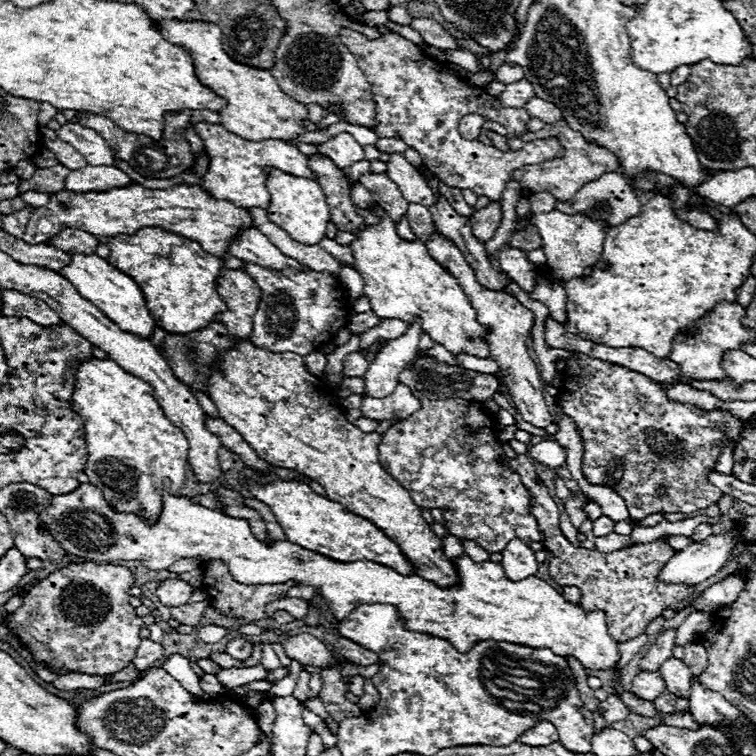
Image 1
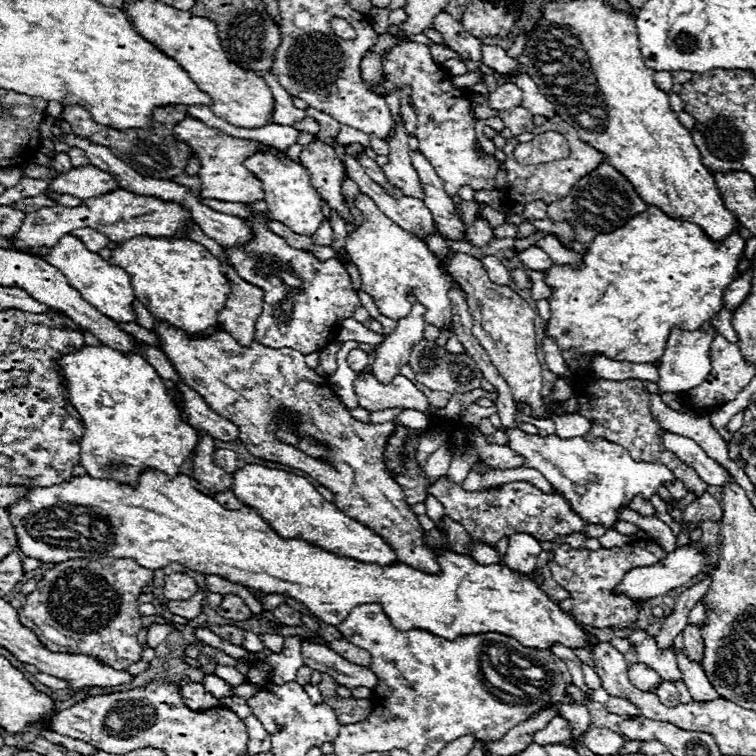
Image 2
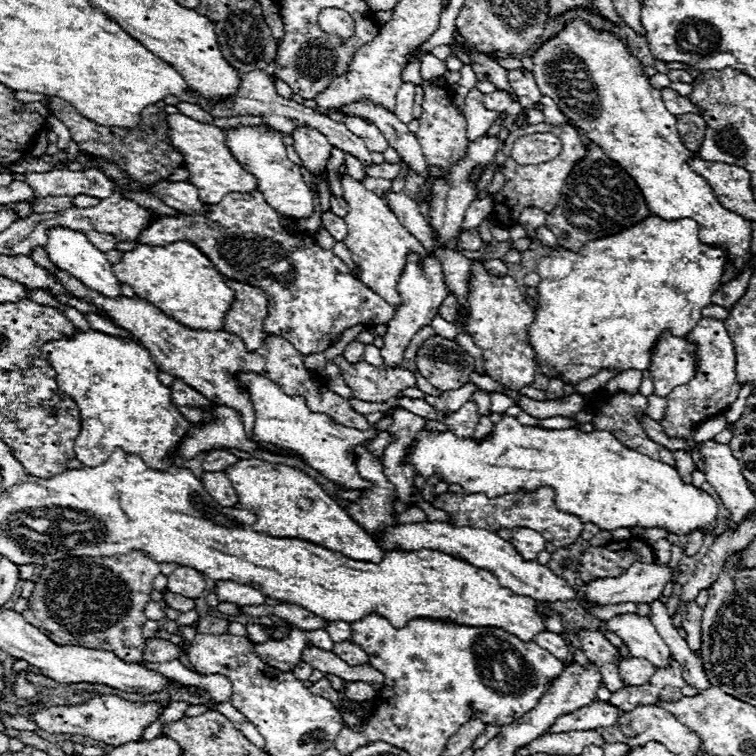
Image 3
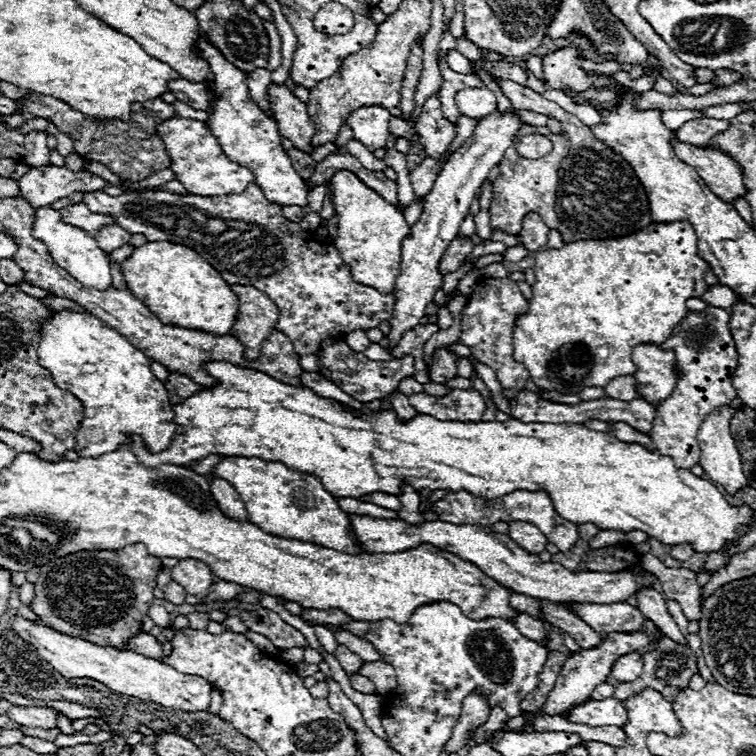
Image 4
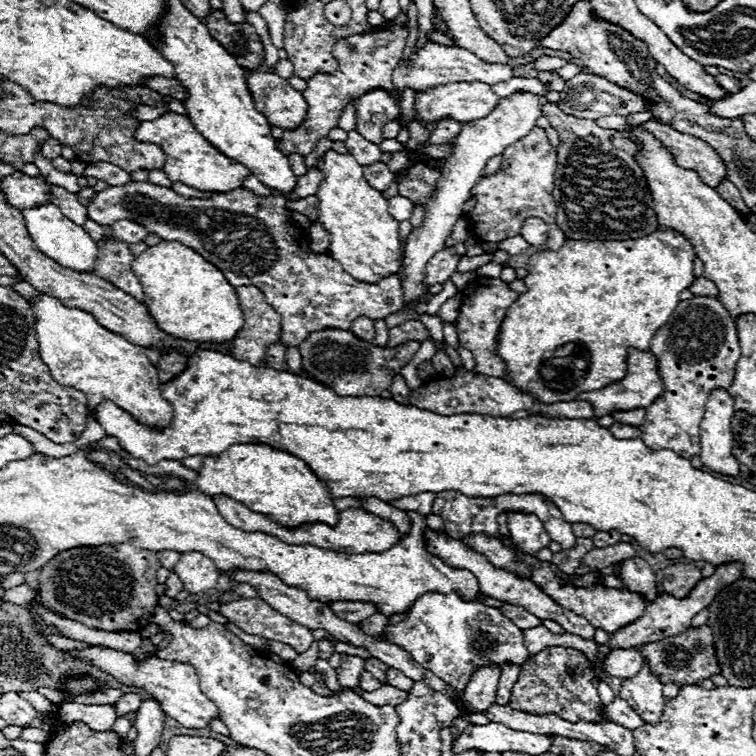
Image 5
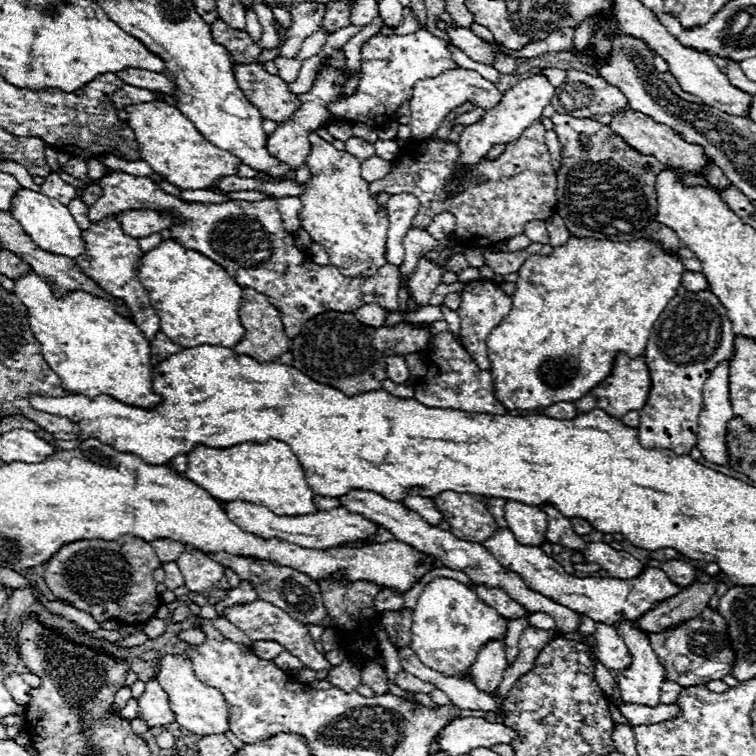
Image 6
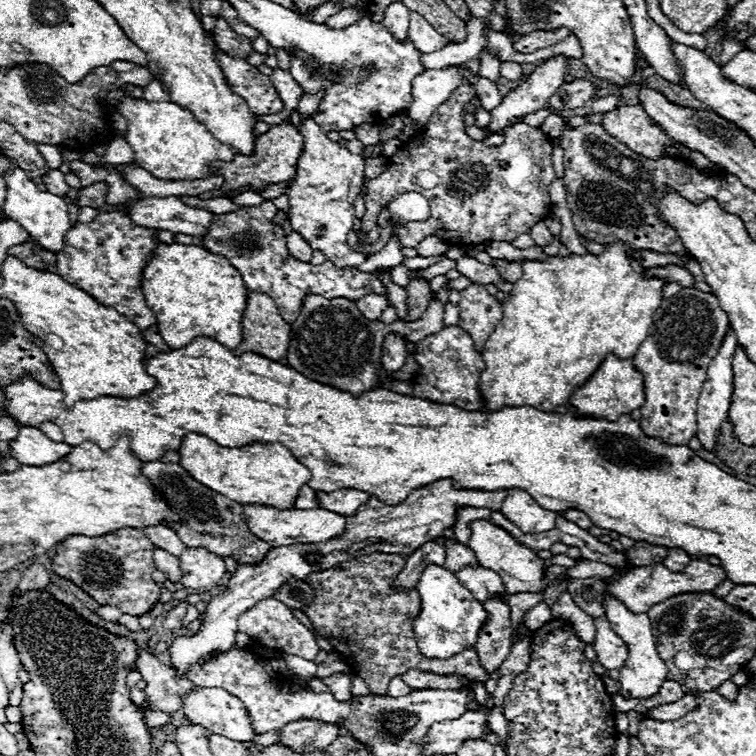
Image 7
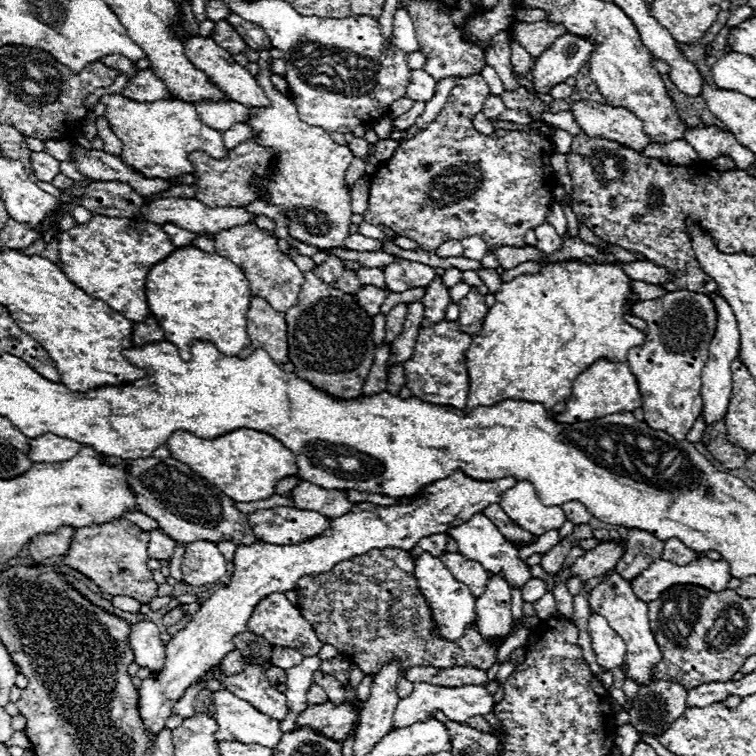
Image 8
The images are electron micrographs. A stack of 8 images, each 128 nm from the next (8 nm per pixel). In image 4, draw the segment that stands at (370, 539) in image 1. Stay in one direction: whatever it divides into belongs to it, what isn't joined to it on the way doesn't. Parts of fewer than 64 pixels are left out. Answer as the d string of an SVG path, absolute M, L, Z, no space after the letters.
M226 456L212 468L208 478L222 478L230 482L242 496L250 522L254 522L264 532L328 546L348 554L360 554L354 534L350 532L348 514L340 510L336 498L322 486L318 476L292 470L286 464L274 460Z

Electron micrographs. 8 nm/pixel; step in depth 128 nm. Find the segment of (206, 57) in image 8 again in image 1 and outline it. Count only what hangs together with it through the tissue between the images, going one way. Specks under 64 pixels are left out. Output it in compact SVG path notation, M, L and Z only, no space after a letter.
M312 154L308 168L316 174L336 228L342 232L360 228L364 218L356 214L356 206L350 202L350 182L344 178L342 170L324 154Z

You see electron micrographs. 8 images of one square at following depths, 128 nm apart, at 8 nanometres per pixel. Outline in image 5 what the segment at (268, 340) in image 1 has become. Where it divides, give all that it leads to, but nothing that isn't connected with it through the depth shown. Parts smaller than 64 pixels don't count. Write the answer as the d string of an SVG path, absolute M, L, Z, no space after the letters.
M130 182L126 186L110 186L98 192L88 206L88 218L100 226L110 226L116 220L128 218L144 228L150 228L152 234L158 234L162 240L178 240L194 248L200 256L206 256L216 268L222 268L226 280L234 286L252 284L260 288L266 302L274 306L282 316L280 338L286 346L298 346L306 336L318 328L350 328L352 320L358 316L370 316L374 320L386 318L402 310L402 286L398 274L390 274L376 284L366 284L350 278L336 260L328 254L314 254L308 248L306 234L302 228L296 228L286 218L286 200L280 196L254 196L244 188L226 194L214 194L212 198L184 198L170 188L162 188L150 182Z

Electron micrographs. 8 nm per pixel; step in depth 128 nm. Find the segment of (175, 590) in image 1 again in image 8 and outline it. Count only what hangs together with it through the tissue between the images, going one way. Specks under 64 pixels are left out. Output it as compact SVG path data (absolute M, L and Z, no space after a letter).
M196 540L186 546L182 560L184 584L206 586L218 582L228 572L228 560L218 546L208 540Z

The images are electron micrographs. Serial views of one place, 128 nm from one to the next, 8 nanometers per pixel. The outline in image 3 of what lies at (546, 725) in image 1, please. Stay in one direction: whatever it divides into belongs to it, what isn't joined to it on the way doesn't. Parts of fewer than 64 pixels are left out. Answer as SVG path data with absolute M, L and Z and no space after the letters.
M592 702L588 706L578 708L576 712L560 716L550 732L572 732L572 730L596 730L614 726L618 722L618 708L610 702Z

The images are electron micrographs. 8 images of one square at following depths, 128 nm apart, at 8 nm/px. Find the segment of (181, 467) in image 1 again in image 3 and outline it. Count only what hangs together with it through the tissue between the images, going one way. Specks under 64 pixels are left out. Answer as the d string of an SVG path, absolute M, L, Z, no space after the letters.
M76 328L72 338L42 344L40 356L56 370L58 388L80 408L82 432L76 438L74 452L84 466L92 468L106 462L116 448L140 454L156 470L166 470L174 464L170 452L186 436L190 422L172 404L170 388L160 384L160 370L142 344L92 328L86 332Z

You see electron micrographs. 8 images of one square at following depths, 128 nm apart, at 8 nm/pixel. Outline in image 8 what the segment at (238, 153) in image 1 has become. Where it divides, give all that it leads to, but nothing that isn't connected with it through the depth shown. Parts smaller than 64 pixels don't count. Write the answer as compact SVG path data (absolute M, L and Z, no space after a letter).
M106 94L98 98L106 106L104 118L112 132L124 144L120 160L140 172L144 178L170 178L184 172L194 172L188 162L188 154L194 150L206 152L212 158L224 158L228 150L222 144L222 134L200 122L198 112L192 104L182 100L158 100L158 102L136 102L120 94Z

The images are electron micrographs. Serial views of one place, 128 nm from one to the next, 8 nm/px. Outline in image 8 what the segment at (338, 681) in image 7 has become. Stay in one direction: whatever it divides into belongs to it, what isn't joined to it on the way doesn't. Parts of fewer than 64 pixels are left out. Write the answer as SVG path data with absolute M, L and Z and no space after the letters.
M316 670L314 676L312 676L312 682L318 684L318 686L326 692L326 696L328 696L330 702L334 702L334 704L342 704L342 702L346 700L346 698L344 698L346 690L342 688L342 684L340 684L334 676L328 676L328 674Z

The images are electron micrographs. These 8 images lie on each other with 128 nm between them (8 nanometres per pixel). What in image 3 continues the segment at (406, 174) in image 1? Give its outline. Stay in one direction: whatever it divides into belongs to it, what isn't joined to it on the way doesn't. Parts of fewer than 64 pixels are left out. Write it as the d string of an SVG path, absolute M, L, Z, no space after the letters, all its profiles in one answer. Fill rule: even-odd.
M404 82L398 88L398 94L396 94L396 110L394 110L394 114L402 122L408 124L414 118L412 116L412 106L414 106L414 84L412 82ZM383 162L381 164L372 164L364 168L364 172L372 178L388 178L388 180L394 180L400 172L400 164L389 164Z

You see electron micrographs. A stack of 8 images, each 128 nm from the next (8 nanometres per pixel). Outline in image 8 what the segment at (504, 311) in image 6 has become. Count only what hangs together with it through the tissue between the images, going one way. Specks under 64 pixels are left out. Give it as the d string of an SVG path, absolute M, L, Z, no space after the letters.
M472 288L472 292L458 302L458 306L460 306L458 324L462 324L462 330L466 330L470 336L478 334L480 324L488 310L488 306L484 304L484 296L476 288Z

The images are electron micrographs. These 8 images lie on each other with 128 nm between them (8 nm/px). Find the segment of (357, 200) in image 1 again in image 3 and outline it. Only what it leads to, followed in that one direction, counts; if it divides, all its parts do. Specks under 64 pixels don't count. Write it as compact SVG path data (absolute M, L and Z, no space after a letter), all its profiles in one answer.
M345 153L344 164L347 168L347 174L356 180L362 180L365 176L363 165L349 153Z

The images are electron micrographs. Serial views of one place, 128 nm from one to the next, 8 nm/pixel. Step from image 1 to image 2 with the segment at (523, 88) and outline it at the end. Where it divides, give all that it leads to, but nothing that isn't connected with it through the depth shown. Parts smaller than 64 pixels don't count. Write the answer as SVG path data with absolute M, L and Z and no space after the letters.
M504 84L496 88L488 98L488 104L494 110L510 110L520 106L520 102L522 102L522 90L516 88L514 84Z

